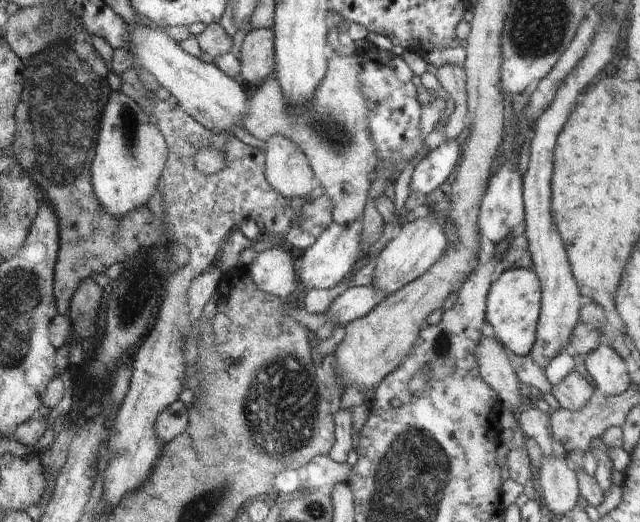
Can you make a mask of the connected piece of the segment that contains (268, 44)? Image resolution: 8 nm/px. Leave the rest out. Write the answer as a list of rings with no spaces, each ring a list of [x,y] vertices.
[[[251,28],[241,45],[240,77],[252,88],[270,77],[276,67],[274,32],[274,28]]]

